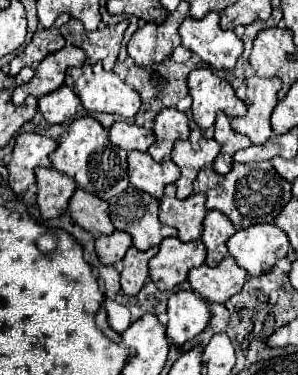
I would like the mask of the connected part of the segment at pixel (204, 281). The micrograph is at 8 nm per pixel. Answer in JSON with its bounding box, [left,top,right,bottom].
[188,256,246,302]

